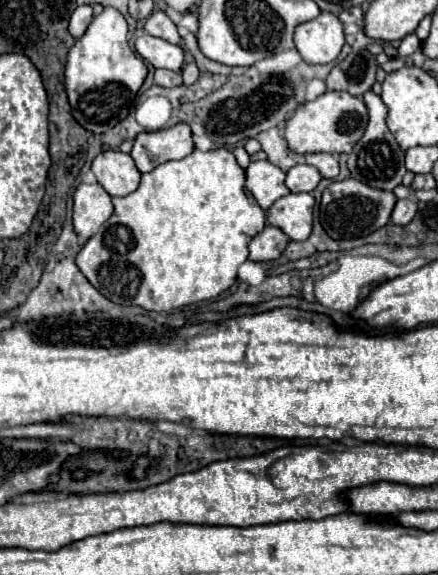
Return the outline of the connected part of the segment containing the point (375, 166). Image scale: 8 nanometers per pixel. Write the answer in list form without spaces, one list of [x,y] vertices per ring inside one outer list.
[[[367,91],[363,95],[363,101],[369,109],[369,125],[367,125],[365,135],[359,139],[359,143],[349,153],[347,167],[349,167],[353,179],[363,181],[377,189],[393,191],[397,185],[401,185],[401,179],[407,173],[405,151],[399,147],[399,143],[395,143],[395,137],[391,135],[391,131],[387,131],[387,105],[381,101],[381,97],[373,91]]]

